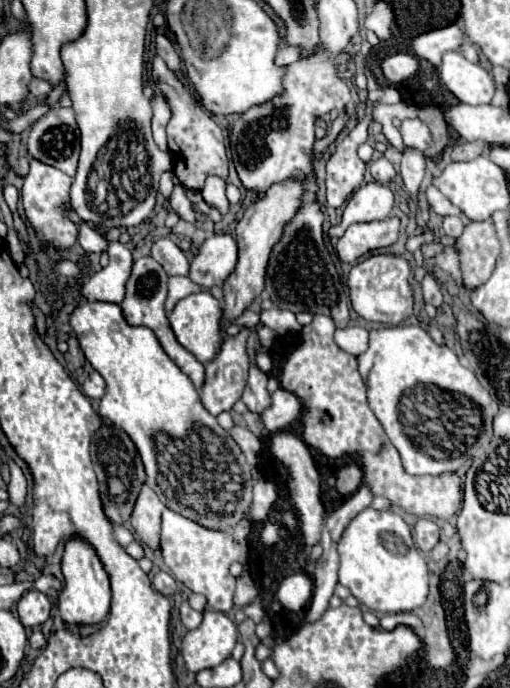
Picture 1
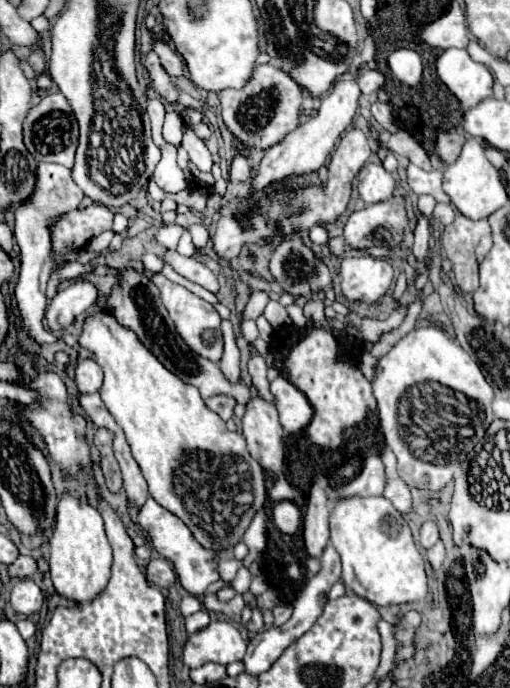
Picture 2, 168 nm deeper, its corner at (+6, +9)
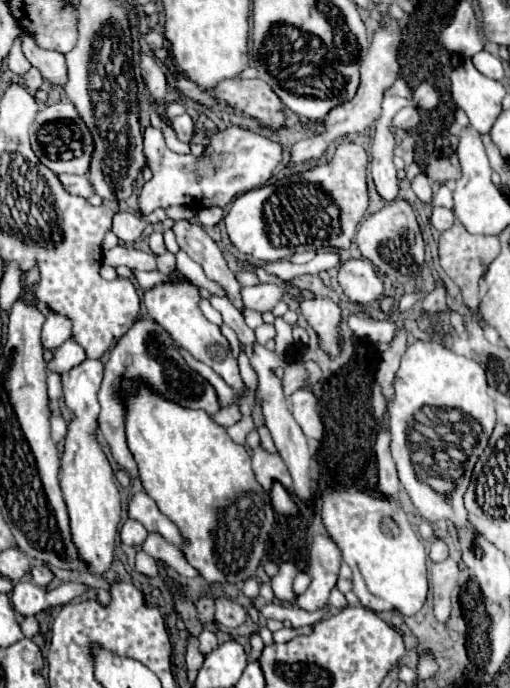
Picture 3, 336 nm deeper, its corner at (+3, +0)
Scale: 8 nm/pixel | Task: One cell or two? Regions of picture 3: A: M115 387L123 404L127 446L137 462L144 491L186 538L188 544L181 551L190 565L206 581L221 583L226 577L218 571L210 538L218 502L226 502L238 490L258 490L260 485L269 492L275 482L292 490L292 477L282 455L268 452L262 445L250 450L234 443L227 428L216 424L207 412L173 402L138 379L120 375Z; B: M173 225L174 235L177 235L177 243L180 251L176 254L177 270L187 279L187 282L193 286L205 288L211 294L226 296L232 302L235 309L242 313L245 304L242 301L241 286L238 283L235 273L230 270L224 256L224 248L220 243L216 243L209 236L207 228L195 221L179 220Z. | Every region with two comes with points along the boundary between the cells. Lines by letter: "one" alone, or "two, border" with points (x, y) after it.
A: two, border (250, 450), (250, 465), (255, 479), (260, 484)
B: two, border (180, 250), (185, 251), (225, 295)

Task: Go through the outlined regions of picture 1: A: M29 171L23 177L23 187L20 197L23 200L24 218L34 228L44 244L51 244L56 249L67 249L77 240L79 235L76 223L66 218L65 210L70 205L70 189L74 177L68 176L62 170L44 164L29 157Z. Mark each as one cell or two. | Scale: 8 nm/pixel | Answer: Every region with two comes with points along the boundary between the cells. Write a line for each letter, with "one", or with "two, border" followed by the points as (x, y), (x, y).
A: one

